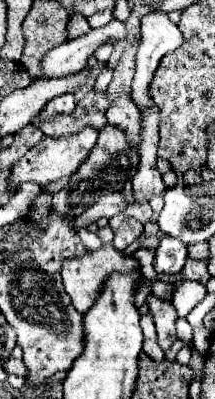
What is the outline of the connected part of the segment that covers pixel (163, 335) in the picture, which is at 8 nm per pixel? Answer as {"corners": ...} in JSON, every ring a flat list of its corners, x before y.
{"corners":[[151,293,145,297,145,303,149,305,149,313,153,313,153,321,155,321,155,329,157,329,157,343,165,351,177,339,177,335,175,335,175,321,177,321,175,307,169,301,159,299]]}

